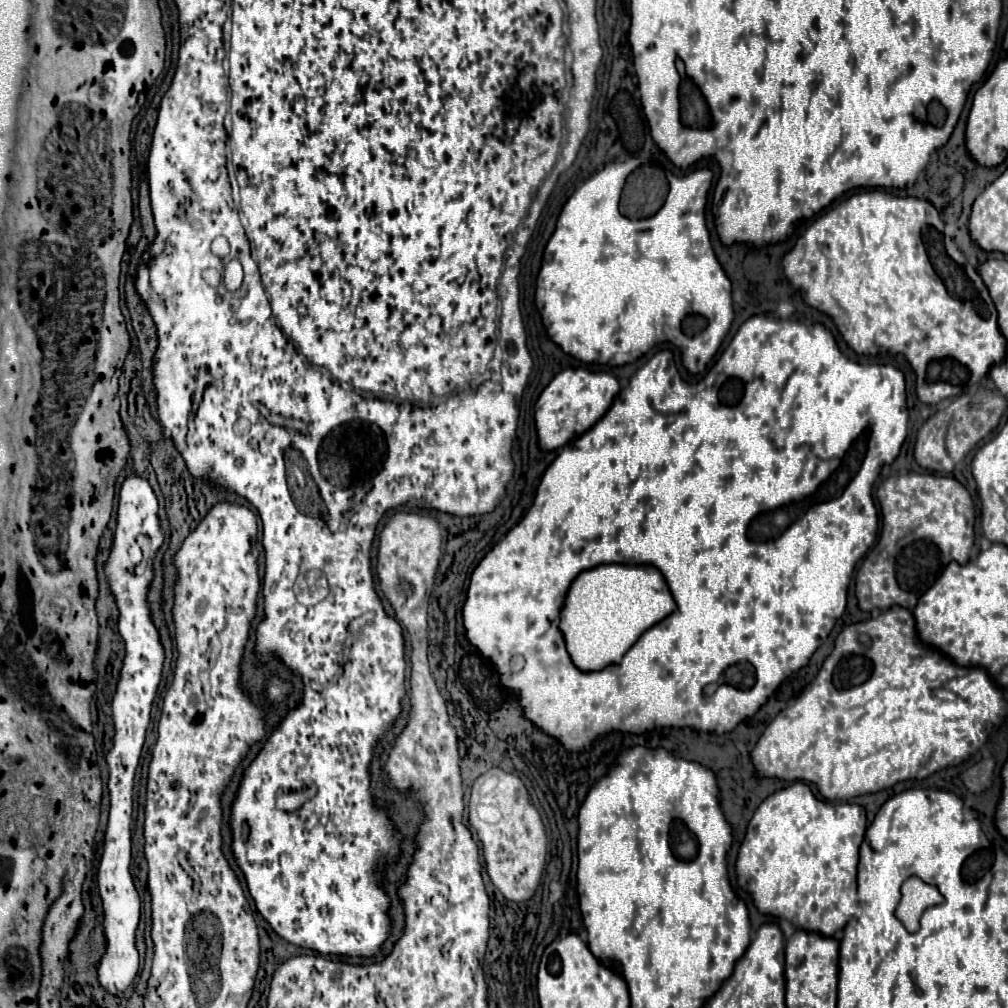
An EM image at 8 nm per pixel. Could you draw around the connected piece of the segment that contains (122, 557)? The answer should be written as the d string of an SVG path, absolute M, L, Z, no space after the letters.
M129 476L121 486L119 510L117 510L117 532L111 556L105 564L111 592L119 606L119 632L125 640L125 660L121 678L113 698L113 720L115 738L113 748L107 754L109 764L109 796L111 812L105 830L103 858L97 872L99 894L105 910L105 936L107 952L99 964L99 982L111 994L123 992L137 976L139 954L135 950L135 930L139 924L139 894L131 876L131 823L133 812L133 786L135 770L139 764L141 748L145 742L145 730L151 718L151 704L161 682L165 650L159 638L159 630L151 620L147 606L147 592L153 580L153 558L163 544L163 530L159 524L159 502L147 480Z

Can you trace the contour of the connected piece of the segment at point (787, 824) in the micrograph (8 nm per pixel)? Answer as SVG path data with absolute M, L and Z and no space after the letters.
M793 782L767 796L755 810L747 826L747 836L739 848L735 866L737 882L743 890L751 892L759 912L787 918L795 928L833 936L857 912L857 864L865 828L867 818L863 806L823 802L813 794L809 784Z

